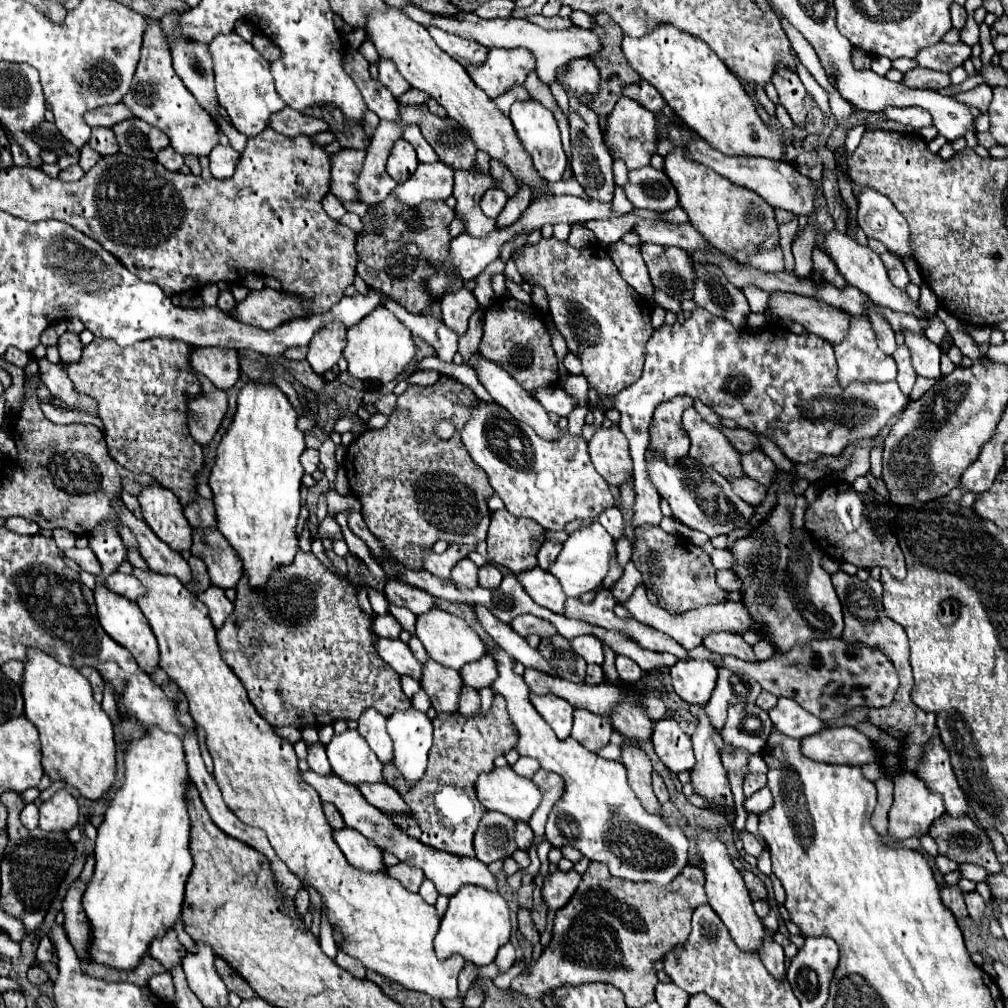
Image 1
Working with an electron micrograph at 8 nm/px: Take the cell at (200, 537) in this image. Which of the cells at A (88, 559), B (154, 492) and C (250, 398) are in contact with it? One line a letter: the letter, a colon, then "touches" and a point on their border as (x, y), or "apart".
A: apart
B: touches (191, 538)
C: touches (232, 548)

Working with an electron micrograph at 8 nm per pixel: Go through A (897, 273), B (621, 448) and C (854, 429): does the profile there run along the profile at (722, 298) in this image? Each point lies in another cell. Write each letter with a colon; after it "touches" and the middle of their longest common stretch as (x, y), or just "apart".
A: apart
B: apart
C: touches (720, 317)

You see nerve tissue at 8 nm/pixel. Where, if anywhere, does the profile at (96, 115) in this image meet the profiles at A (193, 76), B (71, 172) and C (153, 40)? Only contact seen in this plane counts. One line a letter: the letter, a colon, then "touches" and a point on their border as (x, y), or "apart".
A: apart
B: apart
C: touches (127, 108)

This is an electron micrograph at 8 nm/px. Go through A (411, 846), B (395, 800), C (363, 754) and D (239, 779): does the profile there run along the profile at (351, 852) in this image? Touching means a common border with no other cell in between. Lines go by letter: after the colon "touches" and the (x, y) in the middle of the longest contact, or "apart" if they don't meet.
A: touches (365, 836)
B: apart
C: apart
D: touches (348, 861)

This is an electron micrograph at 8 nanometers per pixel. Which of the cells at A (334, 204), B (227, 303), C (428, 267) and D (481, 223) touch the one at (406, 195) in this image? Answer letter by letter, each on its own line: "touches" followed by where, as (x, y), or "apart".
A: apart
B: apart
C: touches (418, 203)
D: touches (453, 182)

